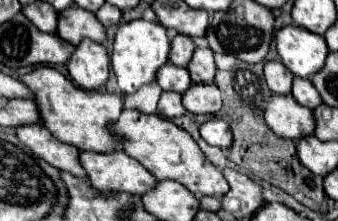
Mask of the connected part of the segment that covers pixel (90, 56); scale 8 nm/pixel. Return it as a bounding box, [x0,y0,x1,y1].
[67,40,109,90]

